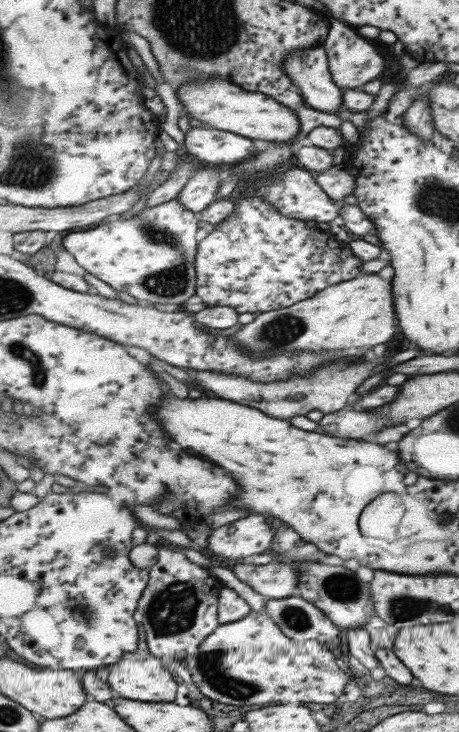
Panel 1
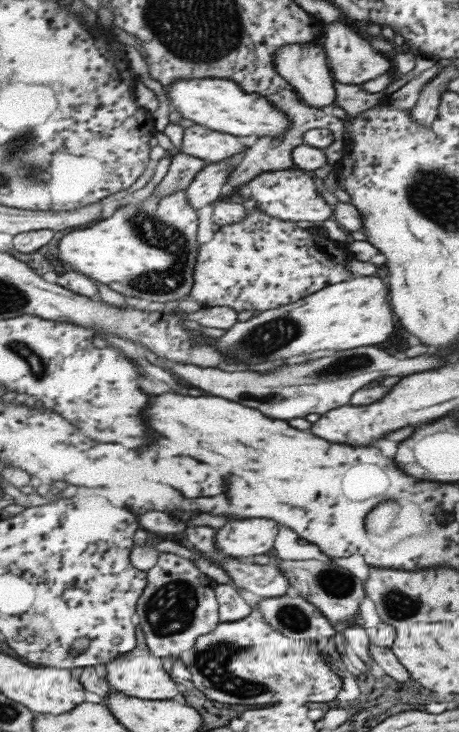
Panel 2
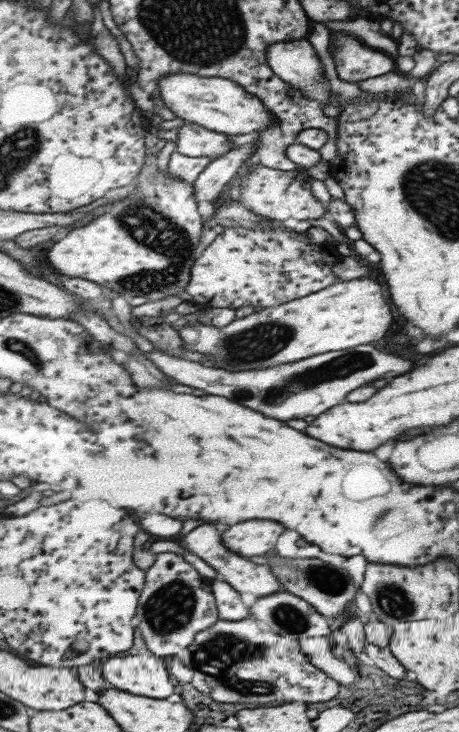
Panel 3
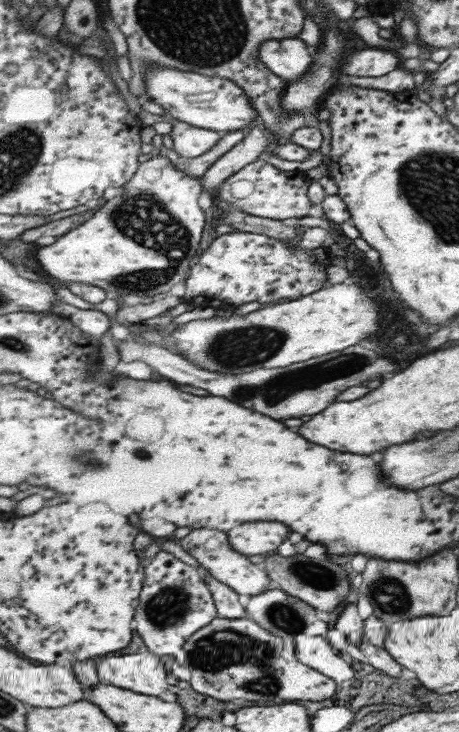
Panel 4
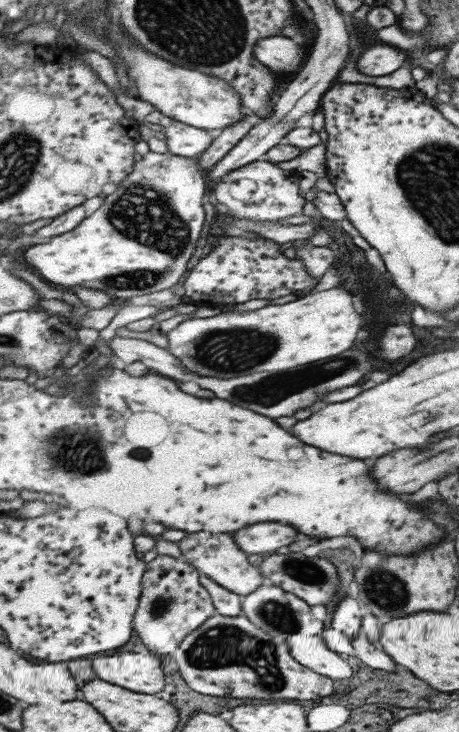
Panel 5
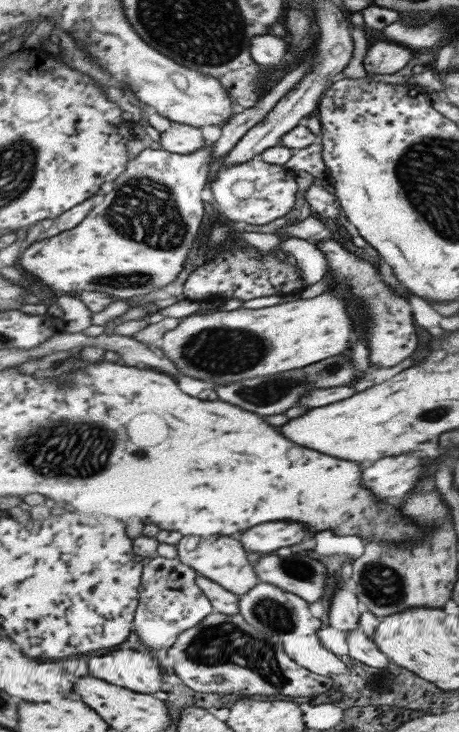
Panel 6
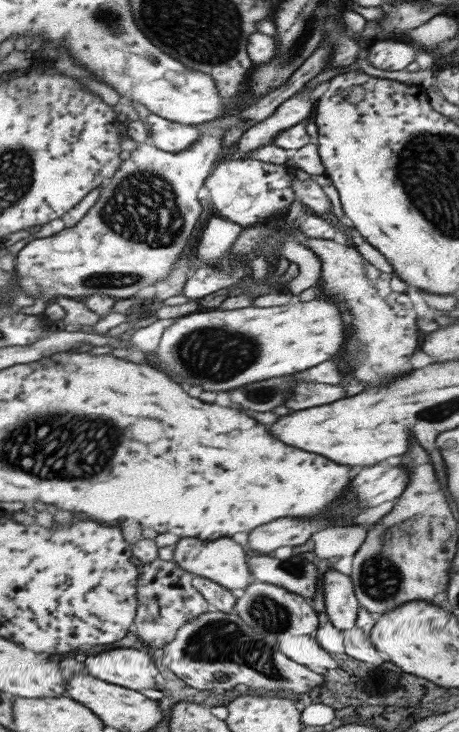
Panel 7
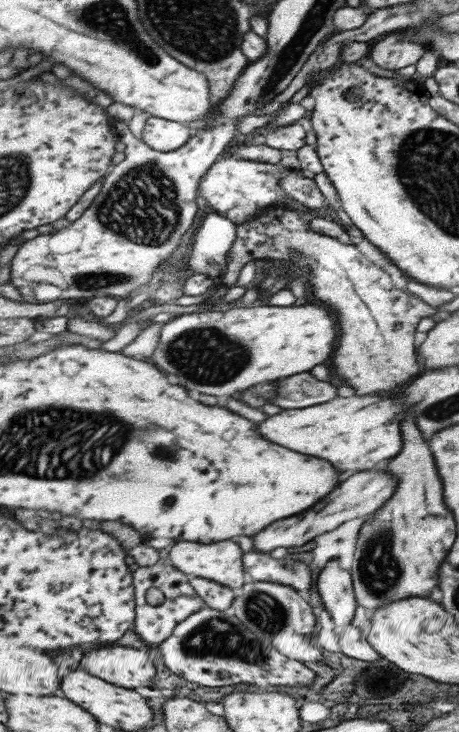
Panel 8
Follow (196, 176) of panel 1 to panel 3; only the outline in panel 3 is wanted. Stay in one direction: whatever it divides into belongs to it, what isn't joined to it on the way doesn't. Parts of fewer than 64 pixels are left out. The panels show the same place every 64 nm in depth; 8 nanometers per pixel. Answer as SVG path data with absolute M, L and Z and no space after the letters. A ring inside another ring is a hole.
M257 140L245 145L233 146L229 152L209 162L191 183L195 202L207 202L217 198L217 194L224 190L226 183L236 175L240 165L251 155L255 143Z

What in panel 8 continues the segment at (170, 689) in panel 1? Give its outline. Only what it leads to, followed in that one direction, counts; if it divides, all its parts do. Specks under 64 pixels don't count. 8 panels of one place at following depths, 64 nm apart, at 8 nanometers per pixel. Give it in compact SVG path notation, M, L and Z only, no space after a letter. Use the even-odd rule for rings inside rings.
M103 648L91 650L79 660L83 668L91 676L95 676L126 689L148 686L155 676L155 667L151 663L151 654L145 654L135 648Z

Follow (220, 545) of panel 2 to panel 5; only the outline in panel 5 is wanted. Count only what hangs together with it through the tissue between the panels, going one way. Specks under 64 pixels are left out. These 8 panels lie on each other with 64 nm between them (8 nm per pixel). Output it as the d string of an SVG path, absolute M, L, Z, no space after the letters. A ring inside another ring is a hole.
M259 522L253 526L243 526L239 532L233 532L233 542L246 555L265 556L274 553L277 548L291 544L295 539L295 530L277 522Z

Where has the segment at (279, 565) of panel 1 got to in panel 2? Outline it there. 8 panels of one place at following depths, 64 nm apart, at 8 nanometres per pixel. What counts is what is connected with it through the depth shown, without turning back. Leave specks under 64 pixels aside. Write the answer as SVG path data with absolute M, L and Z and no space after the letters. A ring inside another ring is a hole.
M197 526L197 528L185 528L185 540L191 544L199 555L203 554L209 562L221 567L229 575L235 588L249 591L254 595L263 598L275 598L283 596L289 588L287 578L275 565L269 563L257 565L255 563L241 563L231 556L226 556L225 560L217 560L221 556L221 550L215 548L213 540L213 528L207 526Z

